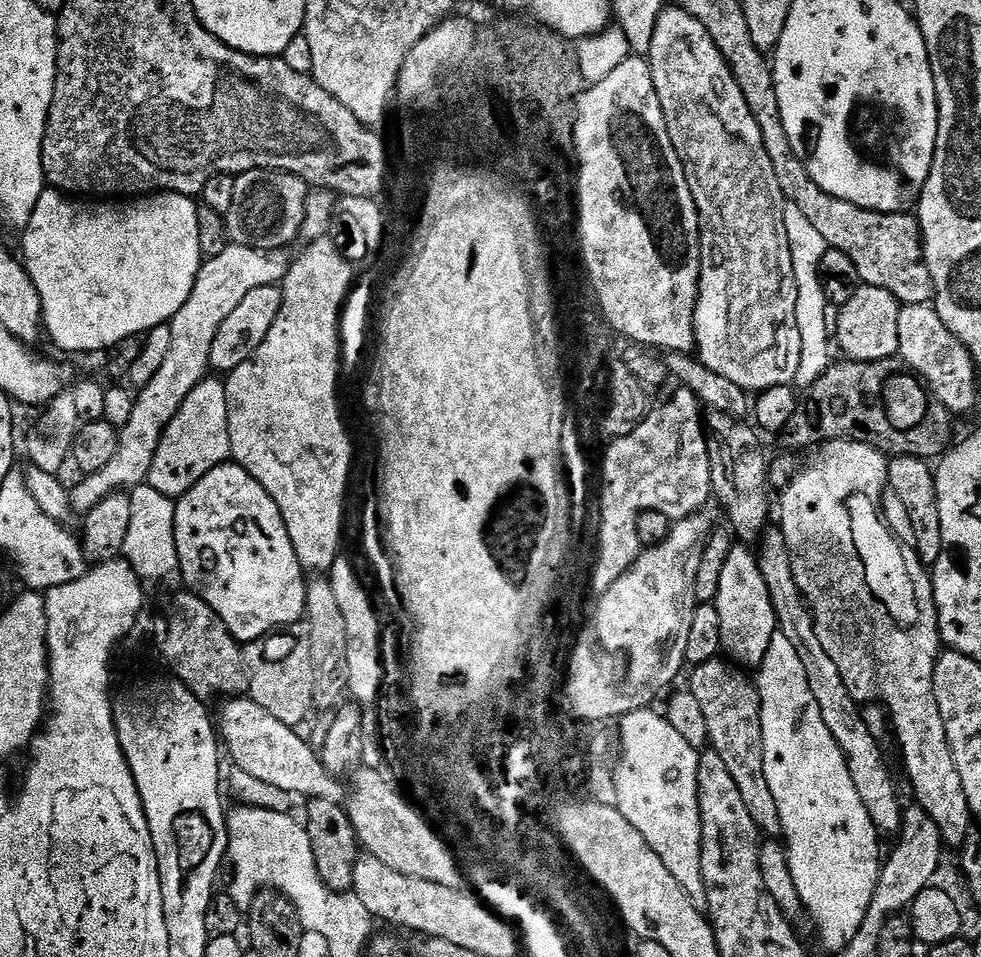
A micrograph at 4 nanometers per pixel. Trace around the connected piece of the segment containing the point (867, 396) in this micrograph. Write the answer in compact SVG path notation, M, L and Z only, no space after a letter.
M895 356L882 361L854 361L847 358L841 361L841 364L829 363L822 378L818 378L814 386L803 389L796 402L794 418L790 418L783 432L779 433L778 440L784 447L781 449L797 454L803 448L815 449L827 444L829 440L854 440L877 448L889 458L917 456L932 462L943 457L953 443L954 416L946 406L929 403L925 420L912 431L893 431L889 424L884 406L884 388L895 374L905 373L903 359Z

